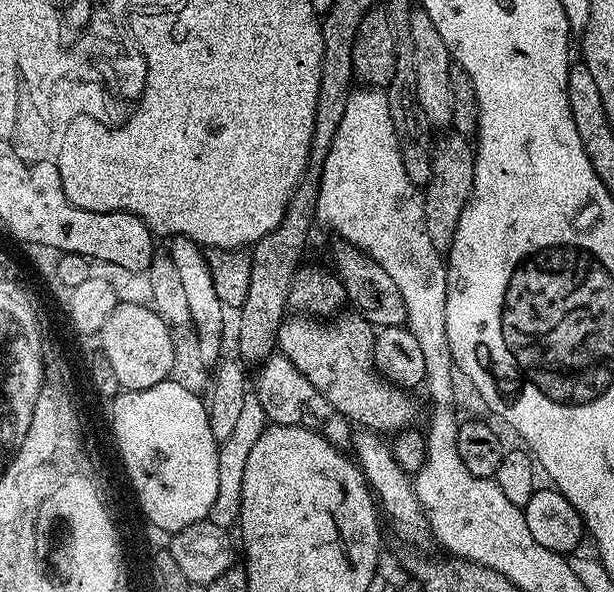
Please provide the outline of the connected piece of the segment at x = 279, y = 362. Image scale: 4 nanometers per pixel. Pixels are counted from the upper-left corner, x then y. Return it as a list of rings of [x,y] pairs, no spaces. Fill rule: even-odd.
[[[269,355],[260,362],[261,370],[257,373],[257,390],[255,396],[257,402],[263,407],[266,418],[274,425],[314,425],[321,436],[327,438],[331,444],[338,447],[345,447],[352,442],[354,428],[349,418],[344,417],[291,363],[291,359],[280,355]],[[265,361],[265,362],[264,362]],[[314,421],[314,422],[313,422]]]

